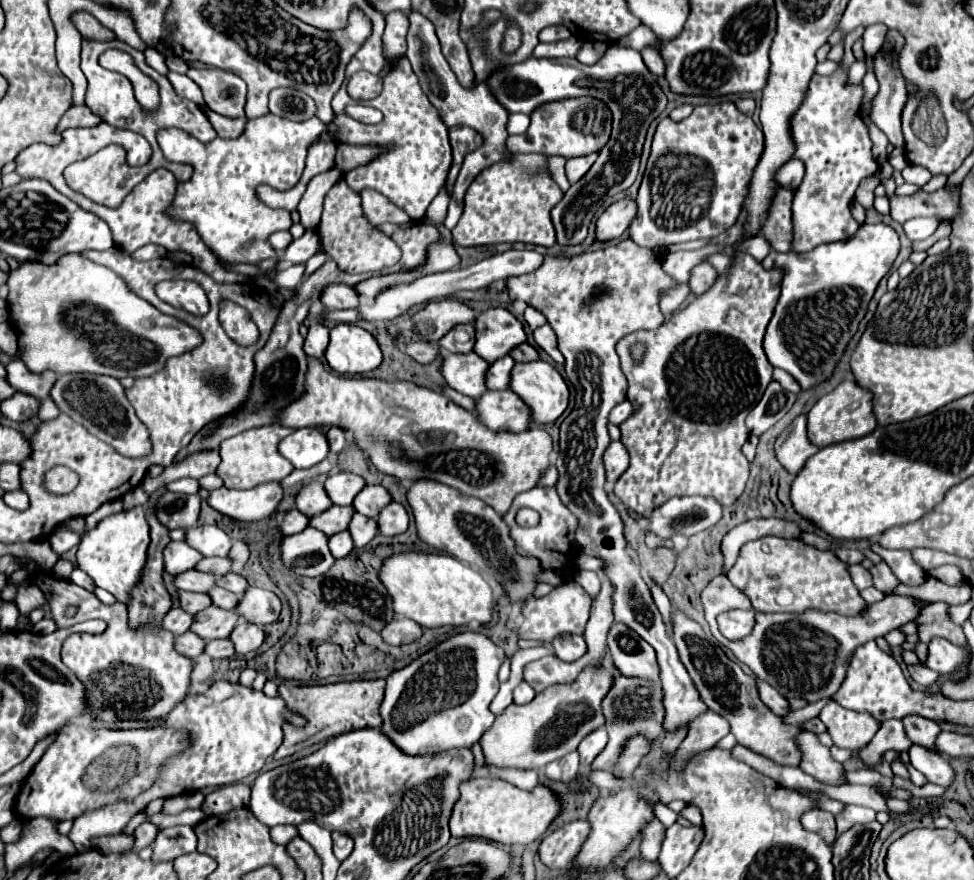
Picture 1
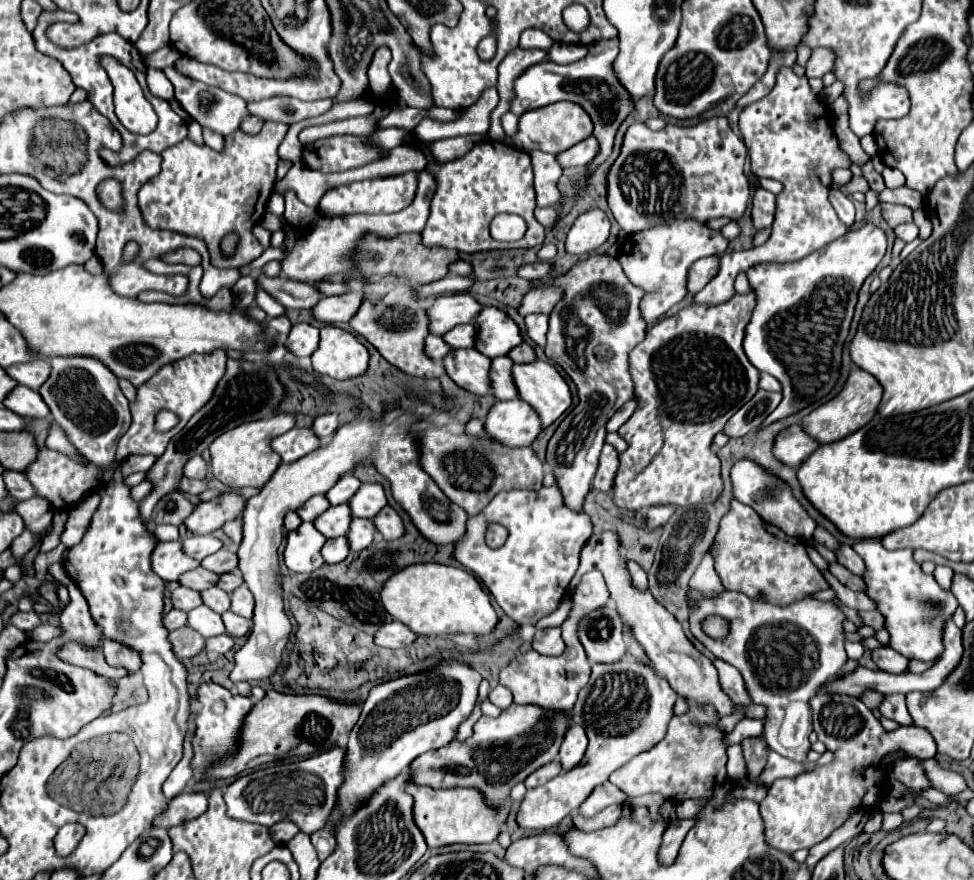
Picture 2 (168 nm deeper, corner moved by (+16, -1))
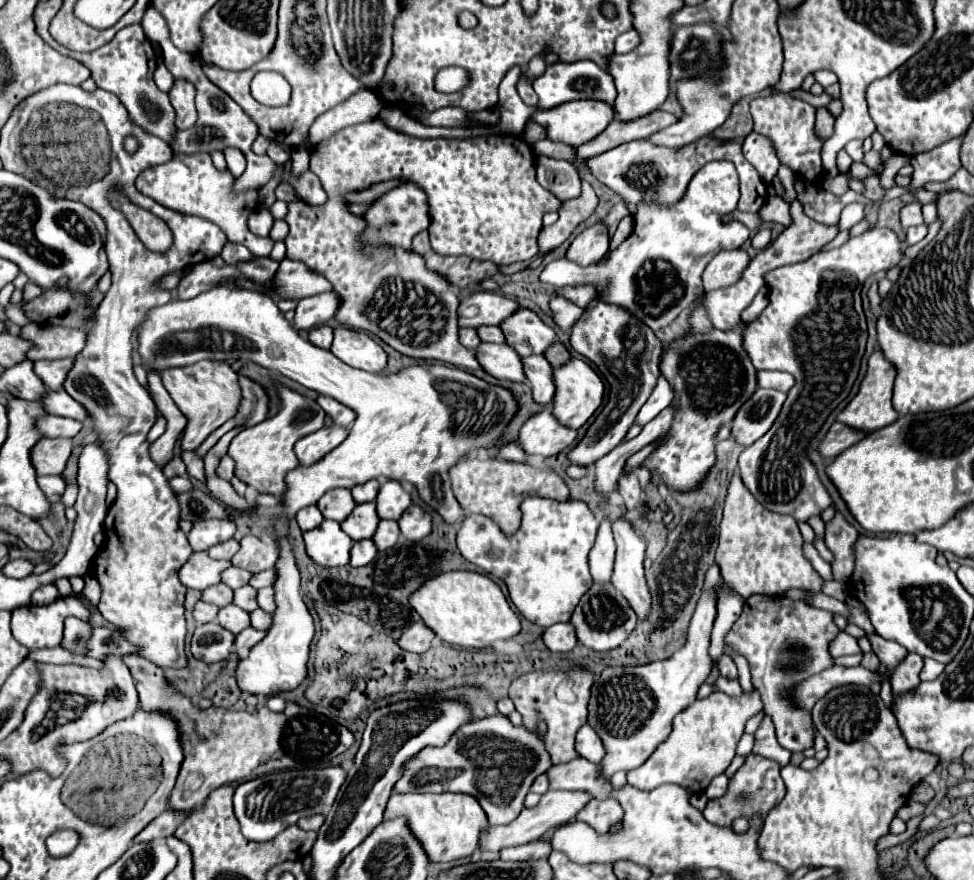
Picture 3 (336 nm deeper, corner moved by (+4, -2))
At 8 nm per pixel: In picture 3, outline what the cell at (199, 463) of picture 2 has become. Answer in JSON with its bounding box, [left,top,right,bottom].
[216,456,234,480]

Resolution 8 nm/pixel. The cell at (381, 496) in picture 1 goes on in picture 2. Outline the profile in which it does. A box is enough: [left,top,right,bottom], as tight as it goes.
[350,483,386,519]

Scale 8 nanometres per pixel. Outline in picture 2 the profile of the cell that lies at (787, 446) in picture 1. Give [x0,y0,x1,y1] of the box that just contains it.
[774,425,820,467]

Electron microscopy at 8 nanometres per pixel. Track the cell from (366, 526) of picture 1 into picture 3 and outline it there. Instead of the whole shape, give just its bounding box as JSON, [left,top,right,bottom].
[372,520,400,550]

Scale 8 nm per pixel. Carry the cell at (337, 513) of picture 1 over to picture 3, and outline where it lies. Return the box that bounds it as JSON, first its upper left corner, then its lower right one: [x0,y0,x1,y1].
[340,502,380,540]

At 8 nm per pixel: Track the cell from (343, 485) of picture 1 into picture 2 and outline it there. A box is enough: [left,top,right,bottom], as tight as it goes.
[326,473,360,505]

